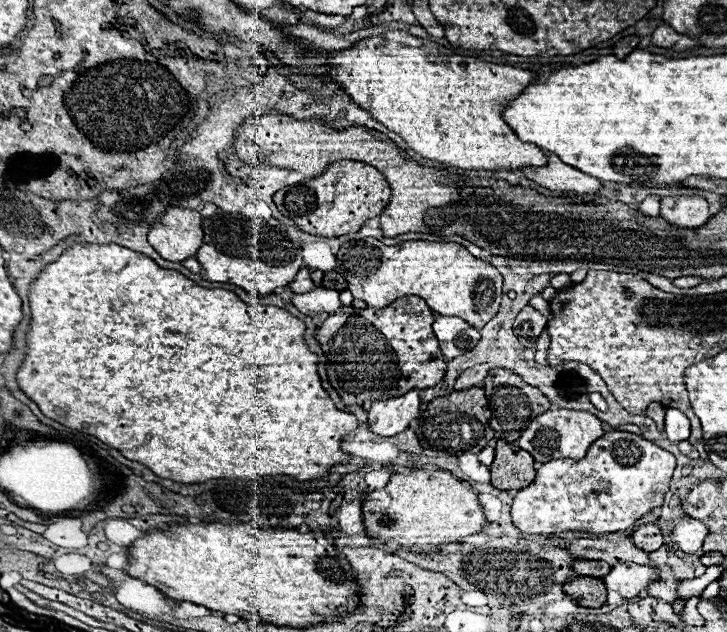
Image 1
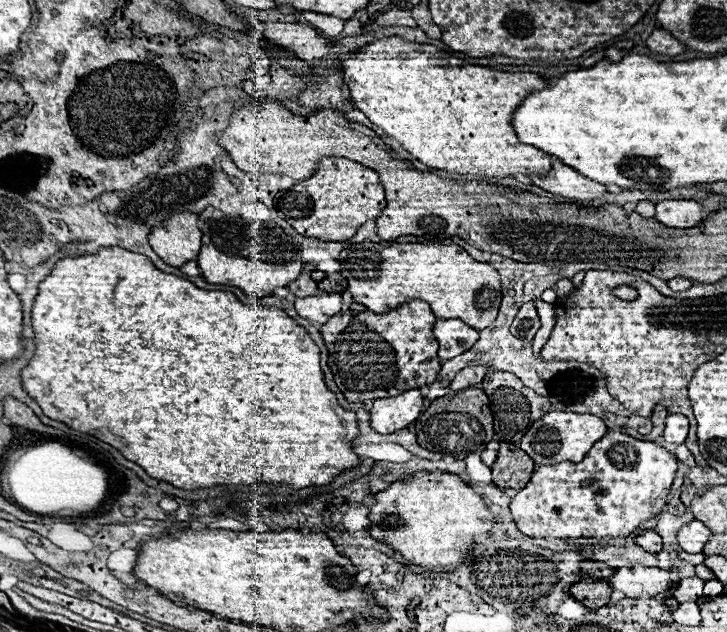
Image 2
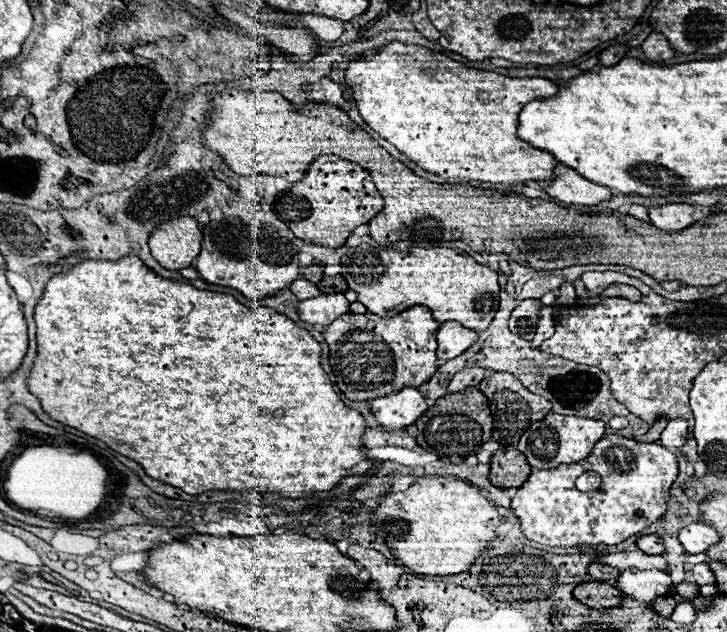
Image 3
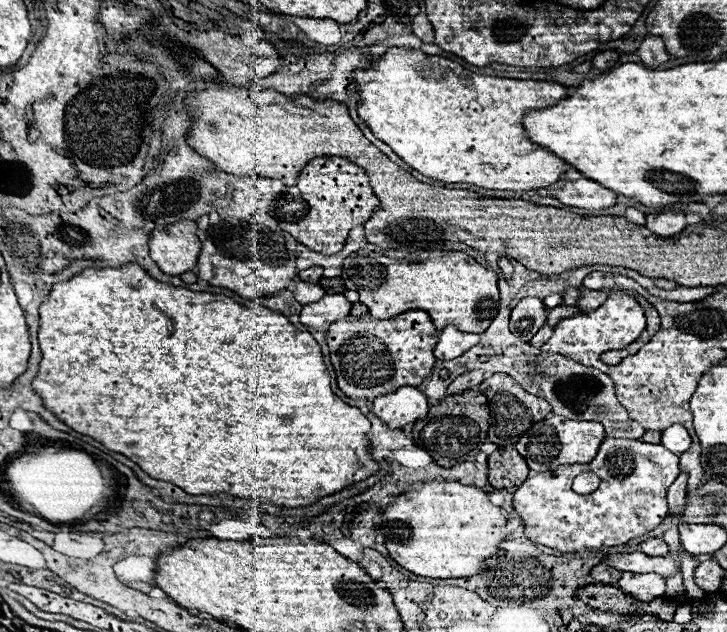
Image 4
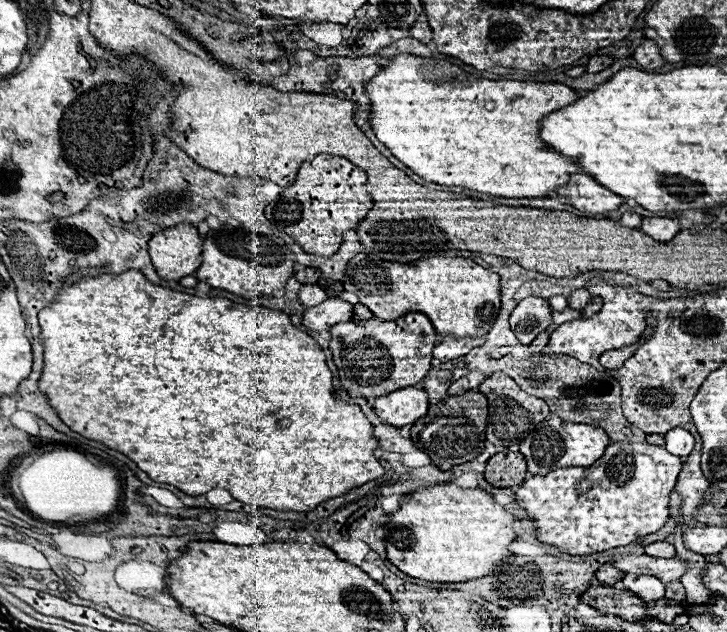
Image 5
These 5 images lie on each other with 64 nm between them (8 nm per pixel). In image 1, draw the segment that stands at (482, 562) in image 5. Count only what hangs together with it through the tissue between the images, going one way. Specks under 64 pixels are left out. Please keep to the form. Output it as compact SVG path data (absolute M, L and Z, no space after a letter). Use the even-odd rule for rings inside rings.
M412 470L408 476L394 474L382 490L364 494L362 500L366 532L382 542L400 544L416 554L442 552L452 542L480 532L488 520L478 494L446 470Z

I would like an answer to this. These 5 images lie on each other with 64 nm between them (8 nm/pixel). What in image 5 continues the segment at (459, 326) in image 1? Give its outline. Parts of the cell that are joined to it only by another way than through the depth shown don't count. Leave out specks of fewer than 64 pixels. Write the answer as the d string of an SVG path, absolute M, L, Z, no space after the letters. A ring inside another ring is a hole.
M446 338L434 348L434 358L438 358L440 362L442 360L456 360L456 358L466 356L472 348L478 348L482 344L484 344L484 338L474 338L474 340L470 340L470 338L466 338L466 340Z

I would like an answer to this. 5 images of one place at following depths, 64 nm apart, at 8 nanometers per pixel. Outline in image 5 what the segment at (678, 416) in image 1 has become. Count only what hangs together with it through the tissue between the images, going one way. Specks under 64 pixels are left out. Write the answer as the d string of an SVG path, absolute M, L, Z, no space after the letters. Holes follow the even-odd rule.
M672 428L668 434L666 434L666 450L674 456L688 456L694 448L694 438L688 430L682 430L682 428Z

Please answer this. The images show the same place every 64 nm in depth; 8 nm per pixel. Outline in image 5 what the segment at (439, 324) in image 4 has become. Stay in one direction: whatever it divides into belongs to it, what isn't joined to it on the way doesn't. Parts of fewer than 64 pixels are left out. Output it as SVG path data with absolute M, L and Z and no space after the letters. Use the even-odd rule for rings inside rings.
M356 254L346 266L344 288L348 292L354 292L360 298L360 304L370 308L374 318L378 320L396 320L410 312L422 312L430 318L438 334L454 336L454 338L486 336L500 308L500 276L474 264L472 260L456 256L424 257L410 264L396 264L396 262L380 260L376 254Z

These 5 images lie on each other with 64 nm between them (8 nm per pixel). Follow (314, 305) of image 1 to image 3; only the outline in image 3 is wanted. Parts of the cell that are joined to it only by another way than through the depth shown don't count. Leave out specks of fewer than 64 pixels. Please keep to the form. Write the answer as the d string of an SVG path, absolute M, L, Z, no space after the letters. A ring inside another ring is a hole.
M322 294L312 300L302 300L298 304L298 314L304 322L316 326L318 330L324 330L342 314L350 312L350 302L344 298L344 294Z

